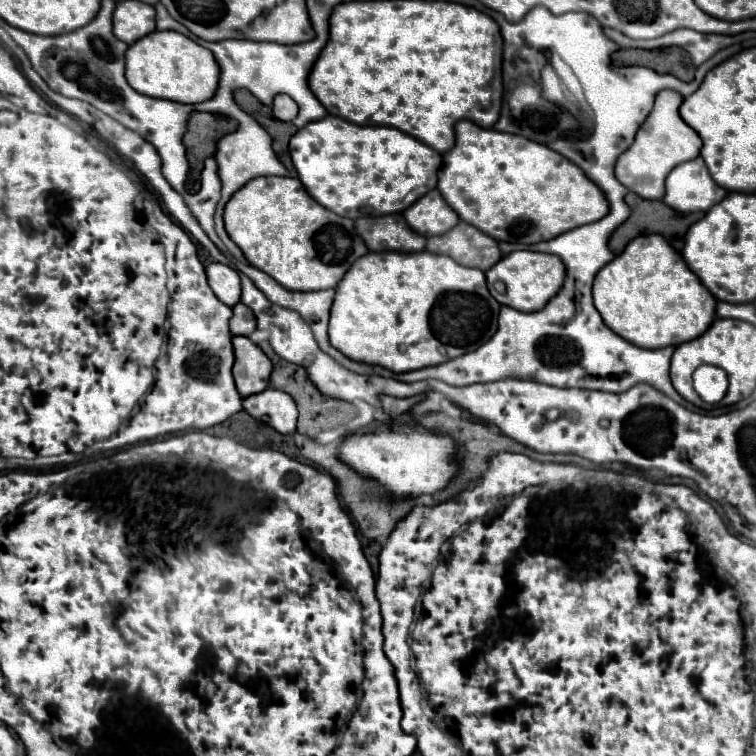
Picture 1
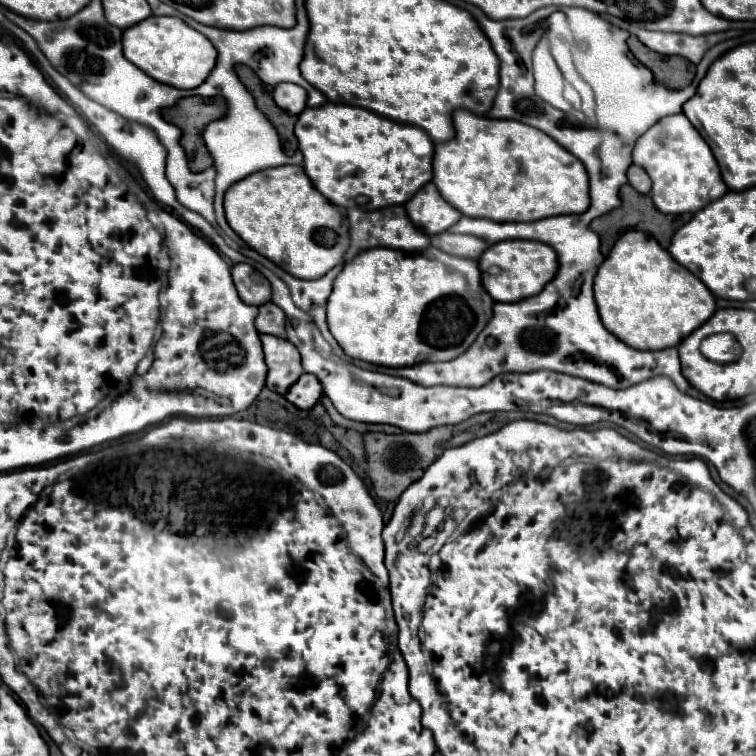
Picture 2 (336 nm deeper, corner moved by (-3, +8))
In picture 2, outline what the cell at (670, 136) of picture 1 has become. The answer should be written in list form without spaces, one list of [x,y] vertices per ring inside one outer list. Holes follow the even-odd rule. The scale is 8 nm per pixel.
[[[632,164],[632,166],[628,168],[628,182],[630,182],[640,194],[648,194],[650,188],[652,188],[652,182],[650,182],[650,178],[646,176],[646,172],[644,172],[640,166],[636,166],[636,164]]]

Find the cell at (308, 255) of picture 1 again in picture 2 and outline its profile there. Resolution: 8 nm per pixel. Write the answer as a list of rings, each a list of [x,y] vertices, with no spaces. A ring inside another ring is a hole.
[[[278,166],[254,172],[232,184],[224,196],[230,228],[258,254],[288,274],[314,280],[344,260],[348,250],[348,220],[344,208],[328,202],[308,180],[302,166]]]

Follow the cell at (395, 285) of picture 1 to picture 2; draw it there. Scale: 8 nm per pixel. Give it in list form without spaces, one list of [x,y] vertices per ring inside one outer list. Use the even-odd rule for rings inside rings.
[[[428,246],[424,252],[400,252],[394,248],[372,248],[354,256],[338,278],[328,298],[328,326],[340,348],[350,356],[370,364],[404,368],[424,360],[444,362],[464,354],[492,318],[492,296],[480,280],[476,260],[448,256]]]

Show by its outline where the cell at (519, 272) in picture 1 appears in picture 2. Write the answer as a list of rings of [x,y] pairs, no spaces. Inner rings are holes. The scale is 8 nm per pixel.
[[[504,240],[492,244],[480,258],[482,268],[482,284],[488,294],[496,302],[520,302],[528,296],[536,296],[542,292],[544,284],[548,284],[558,272],[558,256],[552,246],[534,240]],[[490,266],[498,266],[498,274],[490,274]]]

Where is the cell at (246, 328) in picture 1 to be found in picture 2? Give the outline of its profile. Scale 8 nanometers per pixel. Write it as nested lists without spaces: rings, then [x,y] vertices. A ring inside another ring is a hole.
[[[266,302],[258,308],[258,316],[254,320],[254,326],[260,334],[272,334],[272,336],[280,336],[284,334],[284,312],[272,304],[272,302]]]

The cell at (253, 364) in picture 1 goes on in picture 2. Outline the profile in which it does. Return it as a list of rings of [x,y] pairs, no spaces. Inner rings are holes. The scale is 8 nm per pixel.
[[[260,334],[260,342],[264,348],[264,360],[268,366],[266,386],[272,392],[284,394],[300,376],[302,376],[302,364],[300,354],[286,338],[280,336],[268,336]]]

